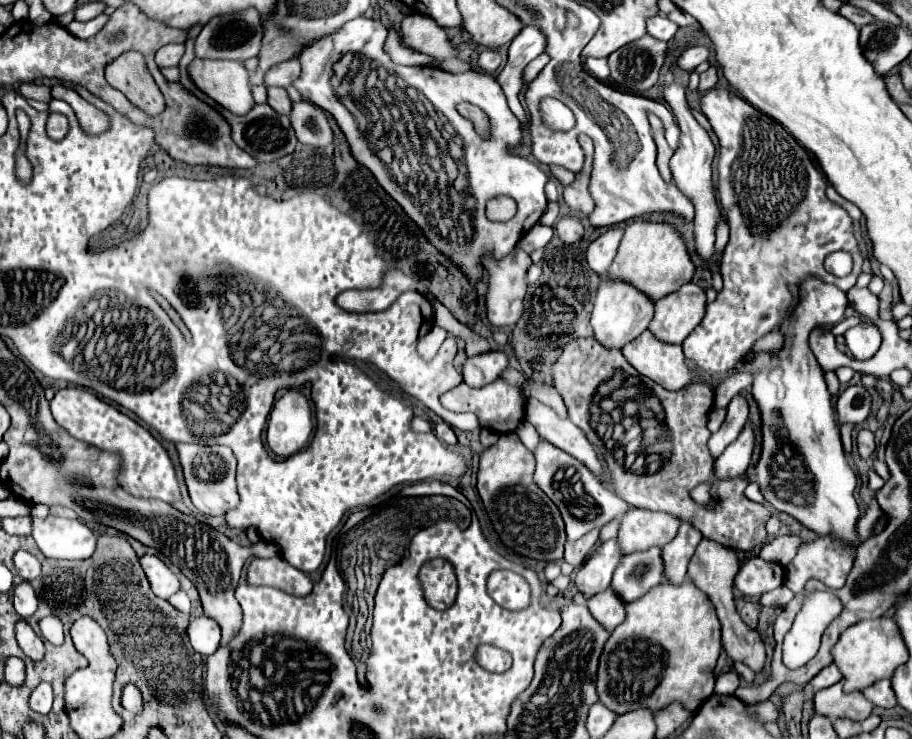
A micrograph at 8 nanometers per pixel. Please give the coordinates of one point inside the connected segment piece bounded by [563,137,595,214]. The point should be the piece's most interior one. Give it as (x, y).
(577, 195)

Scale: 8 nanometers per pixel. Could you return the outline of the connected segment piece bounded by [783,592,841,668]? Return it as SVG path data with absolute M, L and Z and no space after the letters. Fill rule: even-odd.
M811 592L803 600L803 608L795 616L791 630L783 642L783 662L787 668L801 668L819 648L821 634L833 618L841 614L841 602L833 594Z

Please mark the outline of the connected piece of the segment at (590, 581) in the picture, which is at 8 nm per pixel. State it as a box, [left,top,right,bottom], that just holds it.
[575,540,623,596]

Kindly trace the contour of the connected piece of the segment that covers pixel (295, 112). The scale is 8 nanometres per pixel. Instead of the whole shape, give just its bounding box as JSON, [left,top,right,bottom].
[291,100,335,148]

